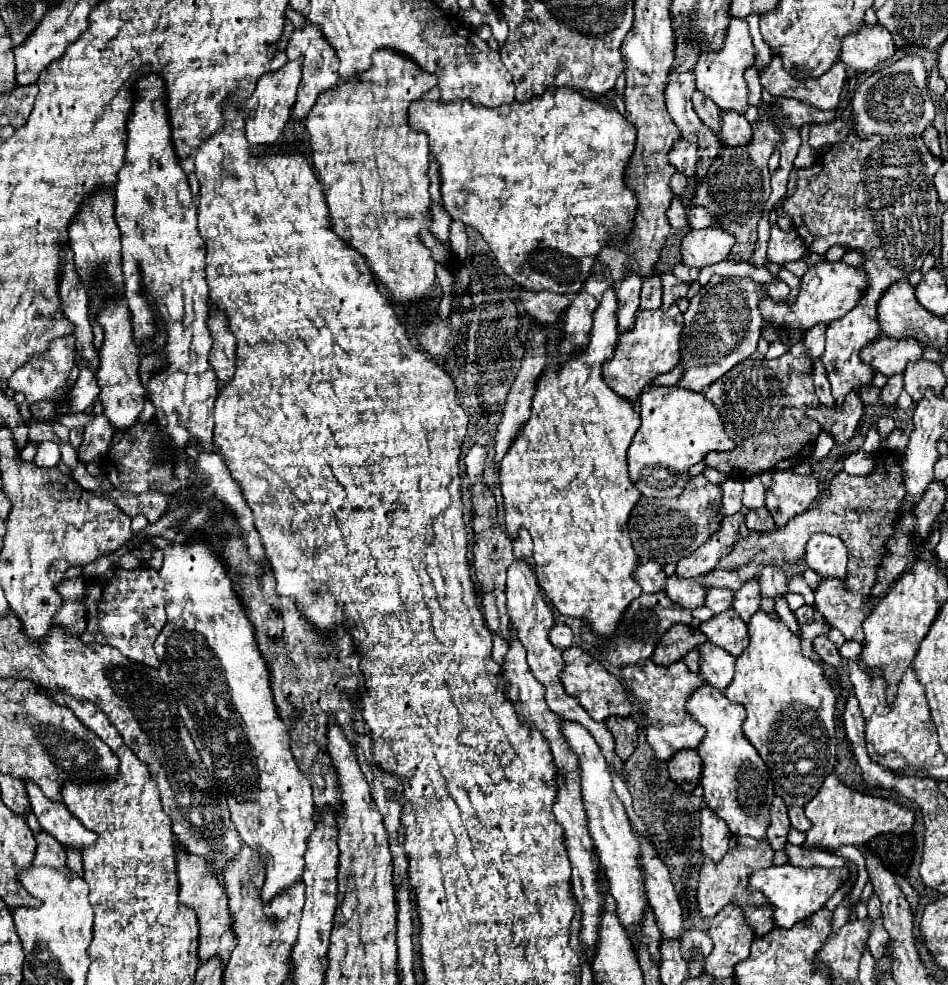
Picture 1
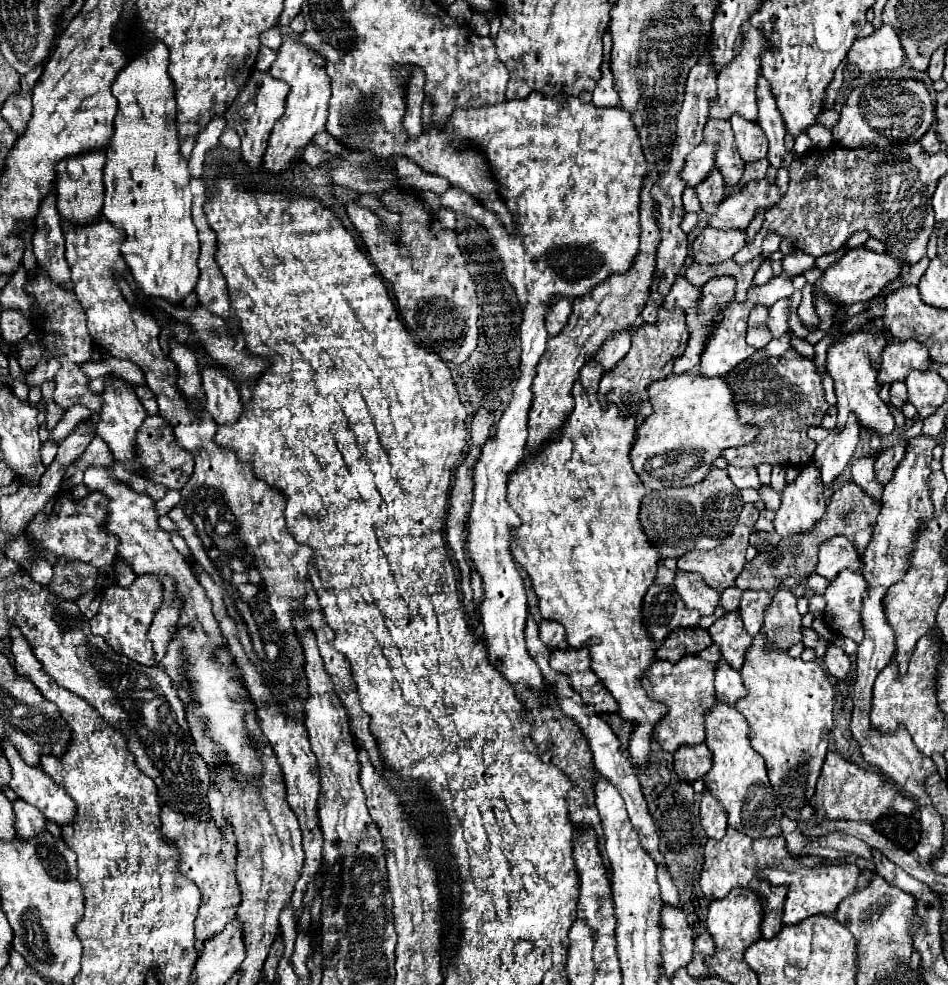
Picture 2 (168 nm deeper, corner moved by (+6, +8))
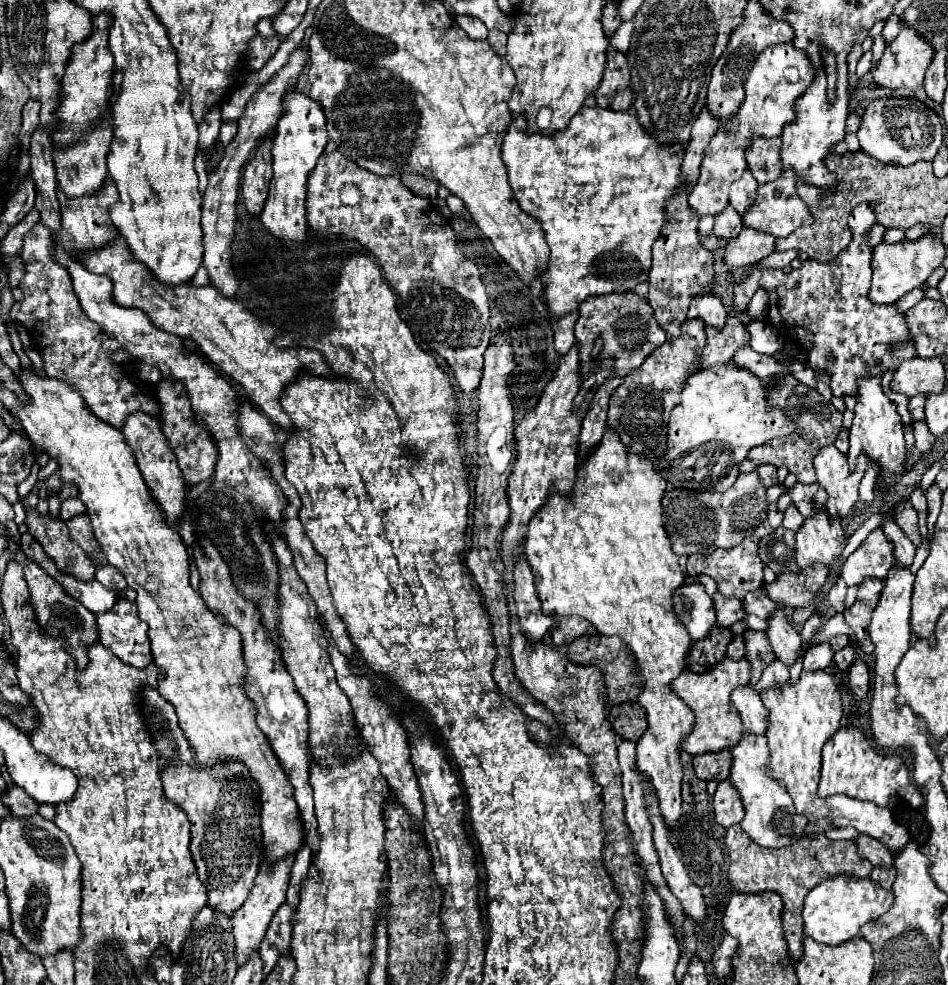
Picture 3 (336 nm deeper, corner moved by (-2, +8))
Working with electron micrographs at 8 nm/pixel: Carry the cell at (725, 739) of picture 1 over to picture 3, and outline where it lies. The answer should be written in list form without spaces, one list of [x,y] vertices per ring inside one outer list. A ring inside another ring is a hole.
[[[745,733],[743,739],[731,749],[731,755],[733,755],[733,765],[731,765],[729,781],[735,785],[745,805],[745,817],[741,821],[743,831],[761,847],[785,847],[801,839],[809,821],[807,817],[795,813],[795,805],[789,793],[785,793],[785,787],[781,787],[771,775],[767,775],[767,765],[769,765],[767,739]]]

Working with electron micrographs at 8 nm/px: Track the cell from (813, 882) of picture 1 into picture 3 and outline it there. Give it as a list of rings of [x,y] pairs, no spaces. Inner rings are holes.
[[[837,875],[833,879],[823,881],[815,889],[809,891],[805,897],[803,921],[805,921],[805,935],[813,937],[817,943],[825,945],[841,945],[859,935],[859,929],[887,913],[893,905],[893,893],[879,887],[877,883],[867,879],[849,879],[845,875]]]

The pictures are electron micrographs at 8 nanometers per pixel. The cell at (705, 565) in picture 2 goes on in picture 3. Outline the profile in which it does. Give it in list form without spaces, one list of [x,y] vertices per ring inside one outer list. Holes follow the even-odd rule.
[[[763,521],[761,527],[753,535],[749,535],[745,541],[741,541],[737,547],[713,549],[711,553],[691,555],[689,563],[687,563],[687,575],[691,575],[691,577],[709,575],[711,579],[715,579],[719,591],[725,597],[743,599],[745,593],[757,591],[757,589],[763,587],[763,567],[765,567],[765,563],[757,555],[757,543],[759,543],[759,537],[763,537],[763,535],[767,535],[771,531],[771,527],[779,527],[779,525],[781,525],[781,521]]]

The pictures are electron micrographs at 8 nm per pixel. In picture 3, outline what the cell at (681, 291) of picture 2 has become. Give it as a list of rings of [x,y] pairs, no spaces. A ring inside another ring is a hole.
[[[699,295],[691,301],[689,319],[701,319],[705,325],[721,331],[727,321],[727,311],[717,295]]]

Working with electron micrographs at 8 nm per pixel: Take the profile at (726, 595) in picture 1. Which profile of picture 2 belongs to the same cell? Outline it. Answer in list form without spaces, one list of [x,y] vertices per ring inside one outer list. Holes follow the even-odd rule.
[[[729,587],[721,593],[721,599],[719,599],[719,605],[725,609],[725,611],[737,611],[739,609],[739,599],[741,599],[741,589],[737,587]]]

